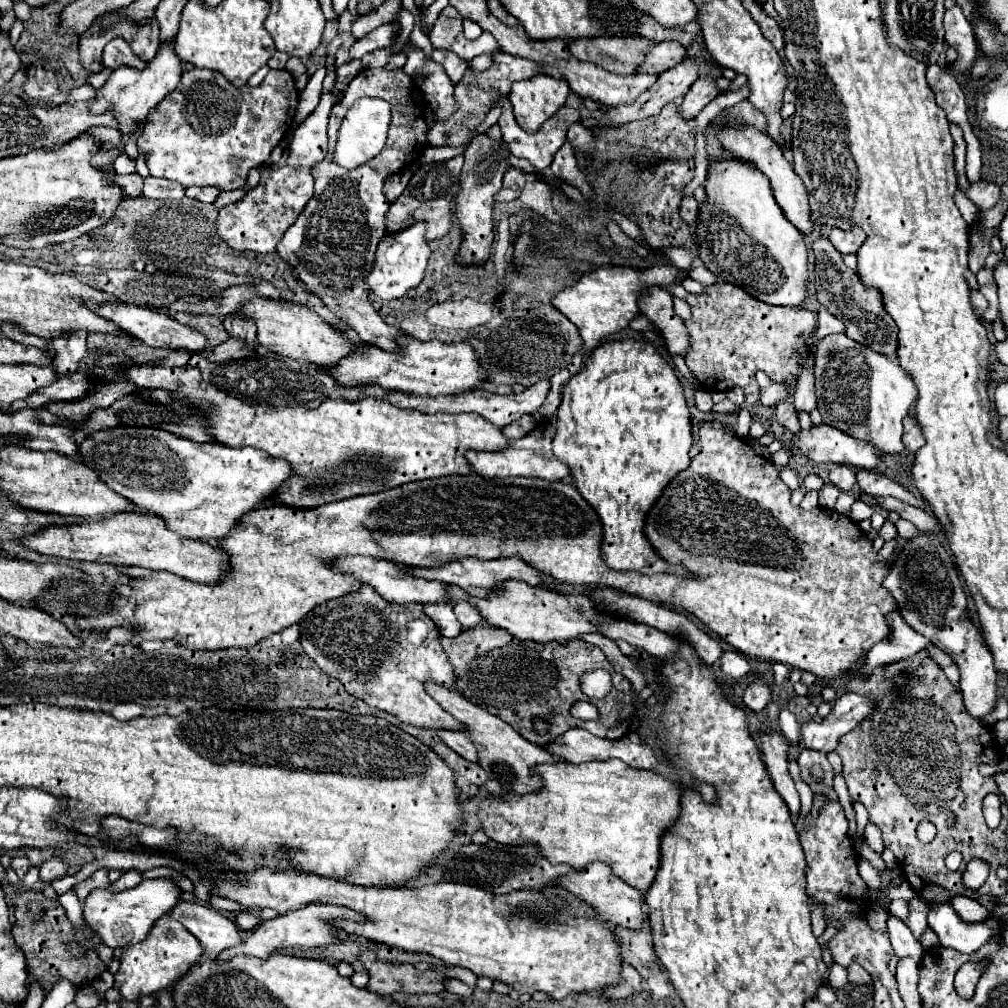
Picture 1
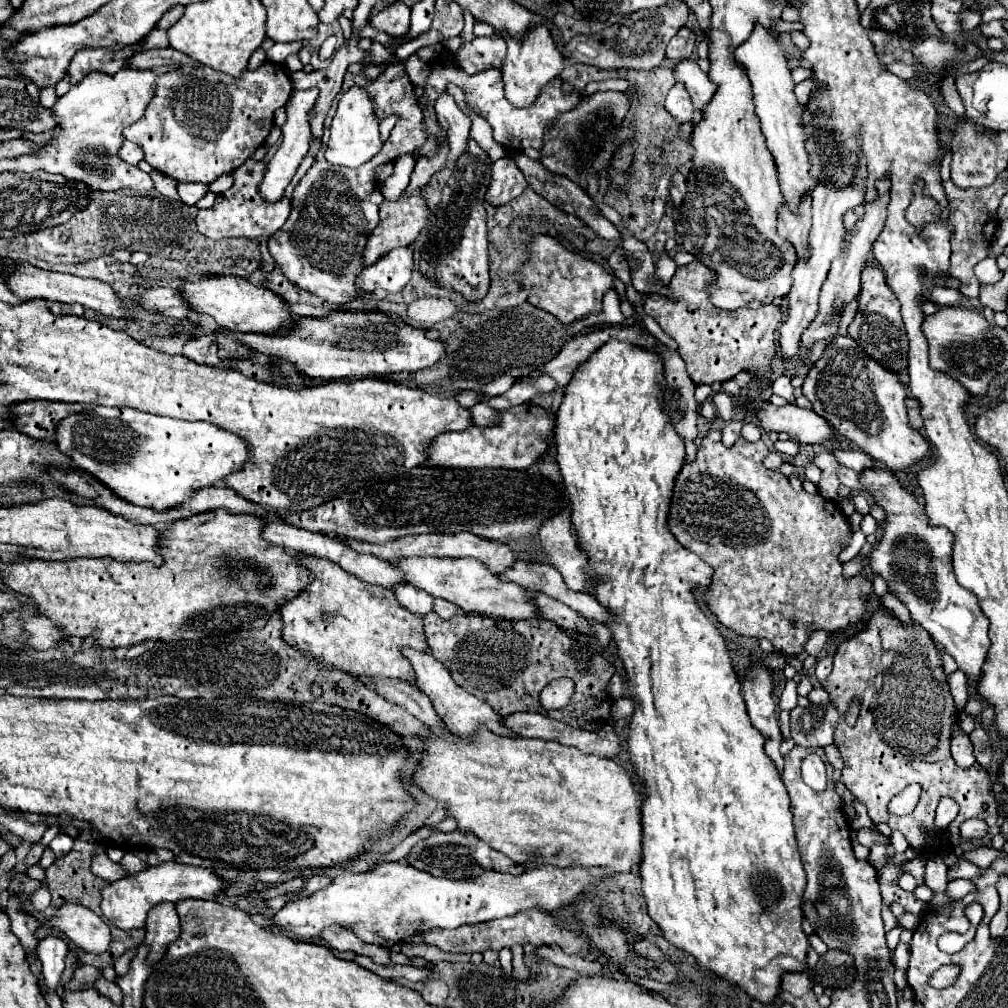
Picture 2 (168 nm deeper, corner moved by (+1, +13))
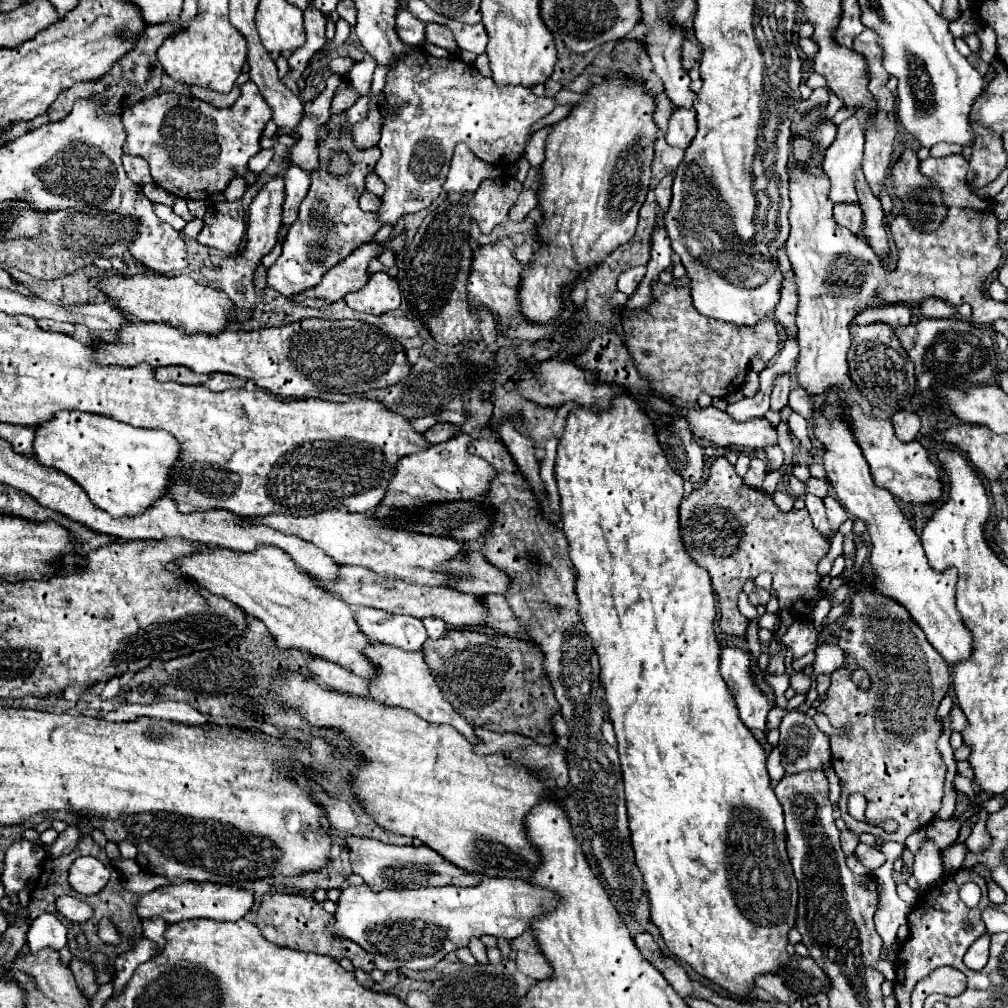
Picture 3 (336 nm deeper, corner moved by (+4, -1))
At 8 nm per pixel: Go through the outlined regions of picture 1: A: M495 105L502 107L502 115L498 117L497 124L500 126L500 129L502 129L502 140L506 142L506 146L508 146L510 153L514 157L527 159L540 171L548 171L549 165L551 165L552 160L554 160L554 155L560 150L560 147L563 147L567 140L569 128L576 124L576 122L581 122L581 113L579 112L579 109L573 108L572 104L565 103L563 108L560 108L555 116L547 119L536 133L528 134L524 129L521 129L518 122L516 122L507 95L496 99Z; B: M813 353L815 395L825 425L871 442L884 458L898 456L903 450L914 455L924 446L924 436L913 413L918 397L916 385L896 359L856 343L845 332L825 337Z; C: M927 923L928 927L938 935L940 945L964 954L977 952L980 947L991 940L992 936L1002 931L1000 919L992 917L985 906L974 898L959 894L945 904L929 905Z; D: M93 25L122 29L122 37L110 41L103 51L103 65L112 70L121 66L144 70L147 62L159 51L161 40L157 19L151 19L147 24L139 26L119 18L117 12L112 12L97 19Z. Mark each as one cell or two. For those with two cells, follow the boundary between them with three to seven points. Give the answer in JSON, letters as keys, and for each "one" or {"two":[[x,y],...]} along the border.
{"A":"one","B":{"two":[[912,413],[909,413],[902,420],[902,441],[905,449]]},"C":{"two":[[949,901],[955,912],[965,921],[976,922],[991,917]]},"D":{"two":[[121,38],[129,44],[129,48],[138,57],[146,62]]}}

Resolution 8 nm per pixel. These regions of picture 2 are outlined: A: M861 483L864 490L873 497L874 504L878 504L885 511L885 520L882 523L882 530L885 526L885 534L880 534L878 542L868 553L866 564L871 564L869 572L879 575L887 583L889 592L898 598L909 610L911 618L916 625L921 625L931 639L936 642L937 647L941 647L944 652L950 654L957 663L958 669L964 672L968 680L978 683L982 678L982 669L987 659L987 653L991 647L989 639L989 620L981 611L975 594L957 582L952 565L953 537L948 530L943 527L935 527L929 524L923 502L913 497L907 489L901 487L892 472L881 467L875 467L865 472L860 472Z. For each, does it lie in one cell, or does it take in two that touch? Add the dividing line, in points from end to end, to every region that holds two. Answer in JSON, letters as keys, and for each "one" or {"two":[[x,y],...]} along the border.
{"A":"one"}

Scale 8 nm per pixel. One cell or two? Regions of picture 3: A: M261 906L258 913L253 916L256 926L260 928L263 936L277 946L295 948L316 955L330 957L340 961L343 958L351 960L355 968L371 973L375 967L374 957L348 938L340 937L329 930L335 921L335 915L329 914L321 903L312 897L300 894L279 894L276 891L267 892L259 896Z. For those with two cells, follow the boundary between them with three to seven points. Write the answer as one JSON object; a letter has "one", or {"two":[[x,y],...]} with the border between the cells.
{"A":"one"}

